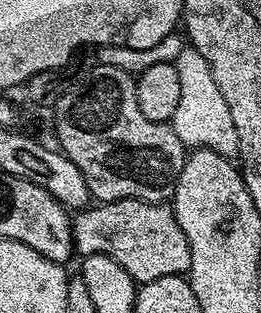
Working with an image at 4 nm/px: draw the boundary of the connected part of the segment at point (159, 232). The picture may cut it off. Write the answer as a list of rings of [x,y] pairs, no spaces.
[[[114,200],[77,211],[72,222],[72,243],[81,257],[94,254],[109,256],[114,262],[118,262],[118,266],[122,266],[122,270],[126,270],[126,274],[130,274],[130,278],[136,281],[137,285],[154,282],[163,276],[184,276],[192,266],[186,234],[182,234],[182,226],[178,226],[171,207],[164,202]]]

